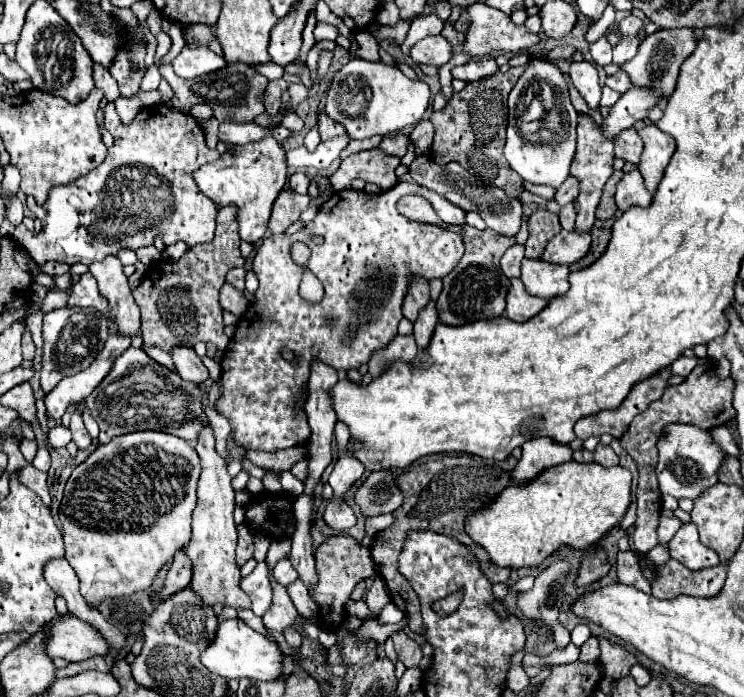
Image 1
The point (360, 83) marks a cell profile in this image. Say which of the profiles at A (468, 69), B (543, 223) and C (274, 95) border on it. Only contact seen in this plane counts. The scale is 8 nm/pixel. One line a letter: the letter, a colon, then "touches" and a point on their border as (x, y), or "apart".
A: apart
B: apart
C: apart

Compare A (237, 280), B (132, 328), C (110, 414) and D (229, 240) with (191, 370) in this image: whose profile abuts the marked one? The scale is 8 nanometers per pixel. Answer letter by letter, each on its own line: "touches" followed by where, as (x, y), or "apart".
A: apart
B: apart
C: touches (187, 381)
D: touches (182, 345)

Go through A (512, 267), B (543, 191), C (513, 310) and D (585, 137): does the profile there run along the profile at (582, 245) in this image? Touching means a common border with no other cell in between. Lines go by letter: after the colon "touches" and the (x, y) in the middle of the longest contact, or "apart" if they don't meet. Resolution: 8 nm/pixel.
A: apart
B: apart
C: apart
D: touches (581, 232)

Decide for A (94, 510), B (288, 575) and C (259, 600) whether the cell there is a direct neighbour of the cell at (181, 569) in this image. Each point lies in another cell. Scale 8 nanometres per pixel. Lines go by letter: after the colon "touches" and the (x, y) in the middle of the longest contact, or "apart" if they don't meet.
A: touches (175, 552)
B: apart
C: apart

